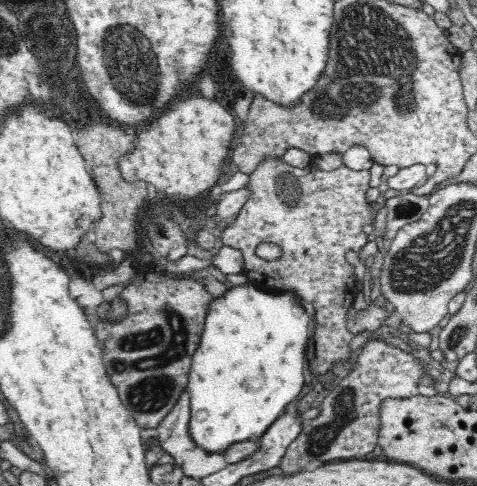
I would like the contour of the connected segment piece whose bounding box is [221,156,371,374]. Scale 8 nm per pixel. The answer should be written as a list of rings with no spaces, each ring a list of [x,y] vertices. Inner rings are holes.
[[[266,156],[261,158],[248,174],[244,189],[250,191],[243,204],[238,218],[231,226],[222,230],[221,241],[223,245],[230,246],[242,253],[244,259],[244,274],[252,283],[264,291],[294,289],[306,304],[314,306],[317,326],[311,338],[311,350],[307,358],[316,374],[324,374],[332,362],[342,360],[350,354],[348,343],[354,339],[353,334],[346,328],[347,310],[352,307],[356,294],[356,281],[354,269],[346,261],[346,250],[358,252],[365,244],[366,234],[362,231],[363,224],[371,224],[369,203],[366,191],[370,187],[371,175],[369,170],[353,170],[352,167],[342,163],[334,170],[321,170],[321,168],[300,168],[286,163],[282,157]],[[262,242],[271,242],[282,247],[284,255],[279,260],[264,260],[256,255],[256,248]]]

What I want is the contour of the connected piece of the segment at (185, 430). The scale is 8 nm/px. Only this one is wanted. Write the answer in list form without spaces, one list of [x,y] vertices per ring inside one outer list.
[[[188,390],[180,394],[176,404],[161,418],[156,426],[162,448],[170,454],[177,465],[184,460],[184,453],[197,444],[190,433],[191,403]]]

